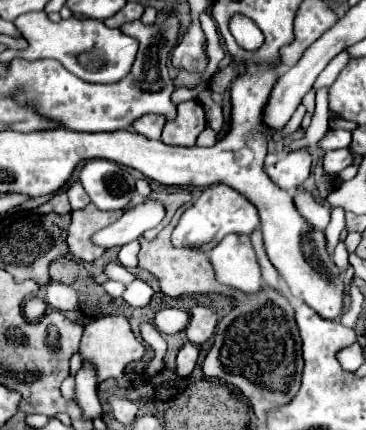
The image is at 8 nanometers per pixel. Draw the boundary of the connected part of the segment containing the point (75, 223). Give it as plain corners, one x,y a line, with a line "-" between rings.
88,205
86,209
72,213
72,223
68,227
68,251
70,255
81,262
93,262
106,251
104,247
96,247
92,243
92,235
110,225
120,217
120,211
100,211
96,205

